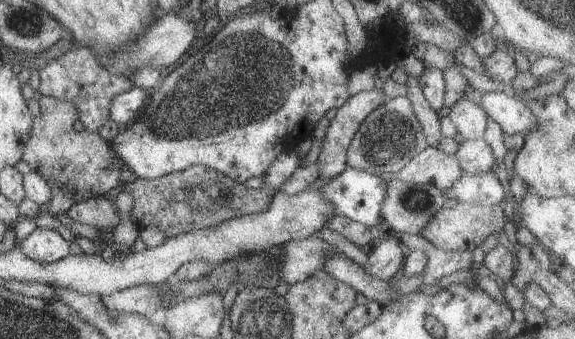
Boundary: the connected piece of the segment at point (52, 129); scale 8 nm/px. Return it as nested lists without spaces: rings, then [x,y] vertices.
[[[41,96],[39,106],[41,113],[33,118],[33,127],[23,150],[22,160],[32,171],[39,173],[51,188],[51,200],[44,205],[44,210],[51,215],[61,216],[67,213],[73,204],[123,187],[123,167],[110,143],[98,132],[74,129],[78,112],[73,102]]]

